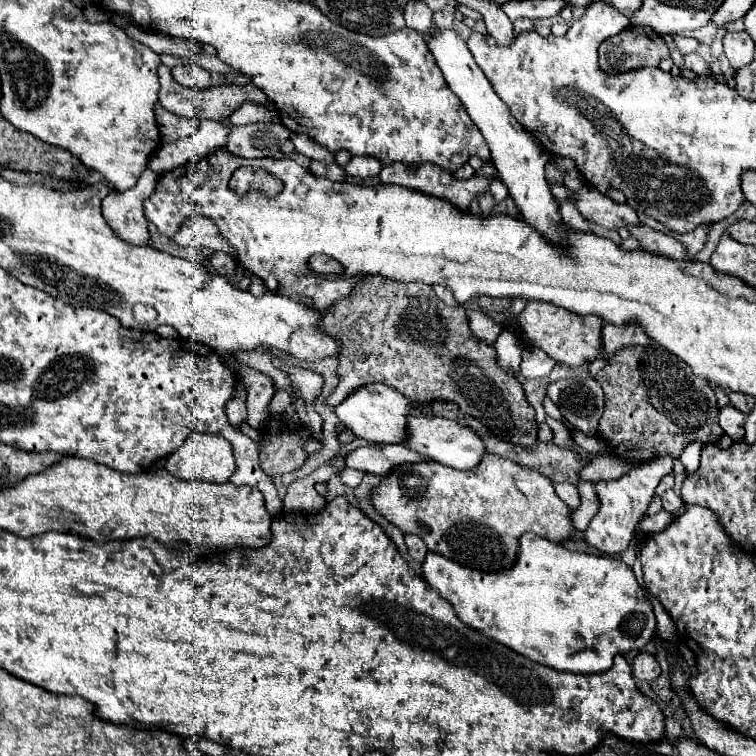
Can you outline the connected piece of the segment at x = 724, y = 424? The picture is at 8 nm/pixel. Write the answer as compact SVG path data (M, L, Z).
M727 405L719 411L719 425L725 431L725 435L729 435L733 441L741 441L743 439L743 423L745 423L745 415L741 411L737 411L735 407Z

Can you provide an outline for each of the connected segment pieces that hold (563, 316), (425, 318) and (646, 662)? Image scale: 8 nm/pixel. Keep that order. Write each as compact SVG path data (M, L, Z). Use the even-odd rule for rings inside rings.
M527 301L525 309L517 315L519 325L525 329L527 337L535 347L545 351L549 357L553 357L561 365L579 367L583 363L589 363L597 357L603 357L601 353L601 327L603 321L599 317L581 317L575 315L563 307L543 303L543 301Z
M363 277L351 295L343 303L323 311L319 327L331 337L341 341L339 353L339 385L325 399L325 405L339 405L343 397L361 385L385 383L399 393L403 393L415 405L429 405L435 401L453 401L459 409L477 421L485 423L487 429L503 441L519 445L523 449L533 449L537 445L537 421L535 411L525 399L521 383L497 367L497 357L493 345L487 345L473 337L463 305L447 307L435 295L435 291L423 283L397 283L383 277Z
M643 651L633 659L631 667L633 667L633 677L637 677L641 681L653 681L661 673L661 667L655 661L655 657L649 653L643 653Z

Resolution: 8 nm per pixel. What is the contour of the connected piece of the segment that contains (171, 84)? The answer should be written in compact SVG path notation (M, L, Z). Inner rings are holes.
M165 65L159 67L159 81L161 81L161 93L159 93L161 107L175 113L175 115L191 117L191 119L197 119L197 121L201 121L201 119L211 119L211 121L225 119L247 101L257 103L257 105L269 103L267 95L263 95L263 91L259 91L253 83L247 83L247 85L217 85L217 87L207 87L203 91L187 89L187 87L175 83L175 79L171 79L171 71Z

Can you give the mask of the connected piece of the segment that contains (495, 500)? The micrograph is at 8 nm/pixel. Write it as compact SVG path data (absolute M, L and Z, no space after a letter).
M485 453L481 463L469 471L451 469L435 461L399 465L371 491L371 505L381 517L401 529L401 533L419 535L429 551L479 571L501 571L511 567L517 553L517 539L525 531L543 535L555 543L561 543L575 533L569 523L571 509L557 497L551 481L545 475L541 475L537 469L521 467L491 453Z

